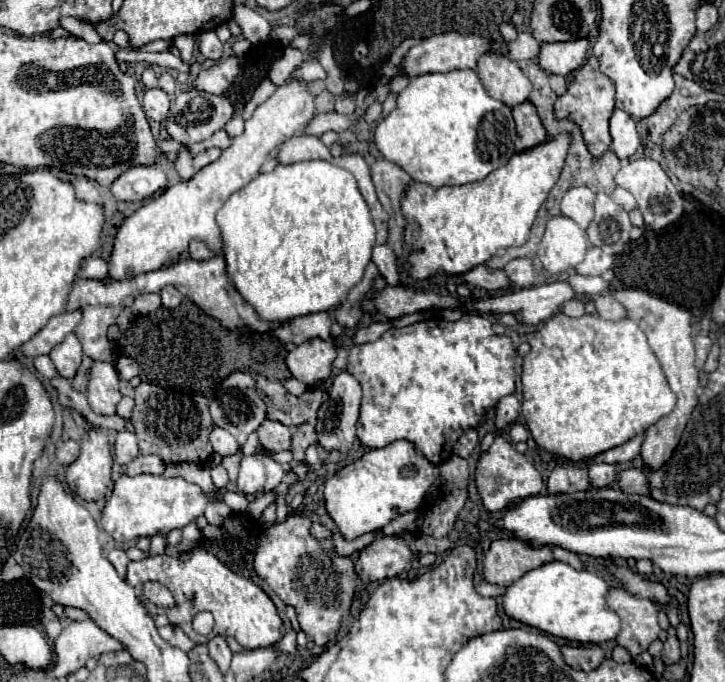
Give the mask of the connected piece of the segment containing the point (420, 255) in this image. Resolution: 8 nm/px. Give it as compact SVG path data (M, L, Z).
M567 132L557 134L533 148L527 148L511 156L511 160L505 166L497 168L495 172L491 172L487 178L479 182L469 182L459 186L441 186L441 188L411 182L401 204L403 214L409 220L409 224L405 226L405 244L411 246L411 256L409 256L411 276L429 278L435 272L463 274L471 270L475 264L485 264L499 248L523 246L529 238L531 224L535 222L539 206L547 200L549 190L559 180L569 144L571 144L571 134Z

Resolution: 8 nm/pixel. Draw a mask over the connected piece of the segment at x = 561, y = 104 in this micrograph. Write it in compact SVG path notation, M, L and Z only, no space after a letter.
M591 56L583 68L579 68L569 82L569 88L563 96L559 96L555 104L555 114L563 118L571 118L581 126L585 144L589 152L599 158L603 152L609 150L611 146L611 136L609 136L609 118L615 108L615 84L599 70L599 60Z

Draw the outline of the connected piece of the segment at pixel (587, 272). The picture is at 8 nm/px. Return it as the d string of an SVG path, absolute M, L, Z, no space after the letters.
M591 246L587 250L587 256L581 264L577 264L575 268L571 268L572 272L583 276L601 276L603 272L607 272L609 268L613 268L613 256L605 254L601 248Z

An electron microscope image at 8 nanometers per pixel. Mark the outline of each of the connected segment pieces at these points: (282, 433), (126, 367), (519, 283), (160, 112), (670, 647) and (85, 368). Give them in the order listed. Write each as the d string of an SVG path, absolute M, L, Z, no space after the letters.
M263 420L257 428L261 446L267 450L289 450L291 448L291 430L275 420Z
M119 358L119 360L115 362L115 368L117 368L117 372L119 372L119 376L121 376L123 380L131 380L133 376L139 374L139 365L133 358Z
M515 258L503 270L507 278L513 282L515 290L533 286L533 262L529 258Z
M155 88L155 90L147 90L145 96L143 96L143 110L145 114L153 120L153 122L165 122L167 116L169 116L169 104L171 104L171 98Z
M669 630L669 638L663 648L663 662L665 664L677 664L679 662L679 640L675 636L675 630Z
M83 356L83 362L81 362L75 378L71 380L71 382L73 382L73 388L75 388L77 392L85 392L85 390L87 390L87 374L89 374L89 370L91 370L91 364L93 364L93 360L91 360L89 356Z

